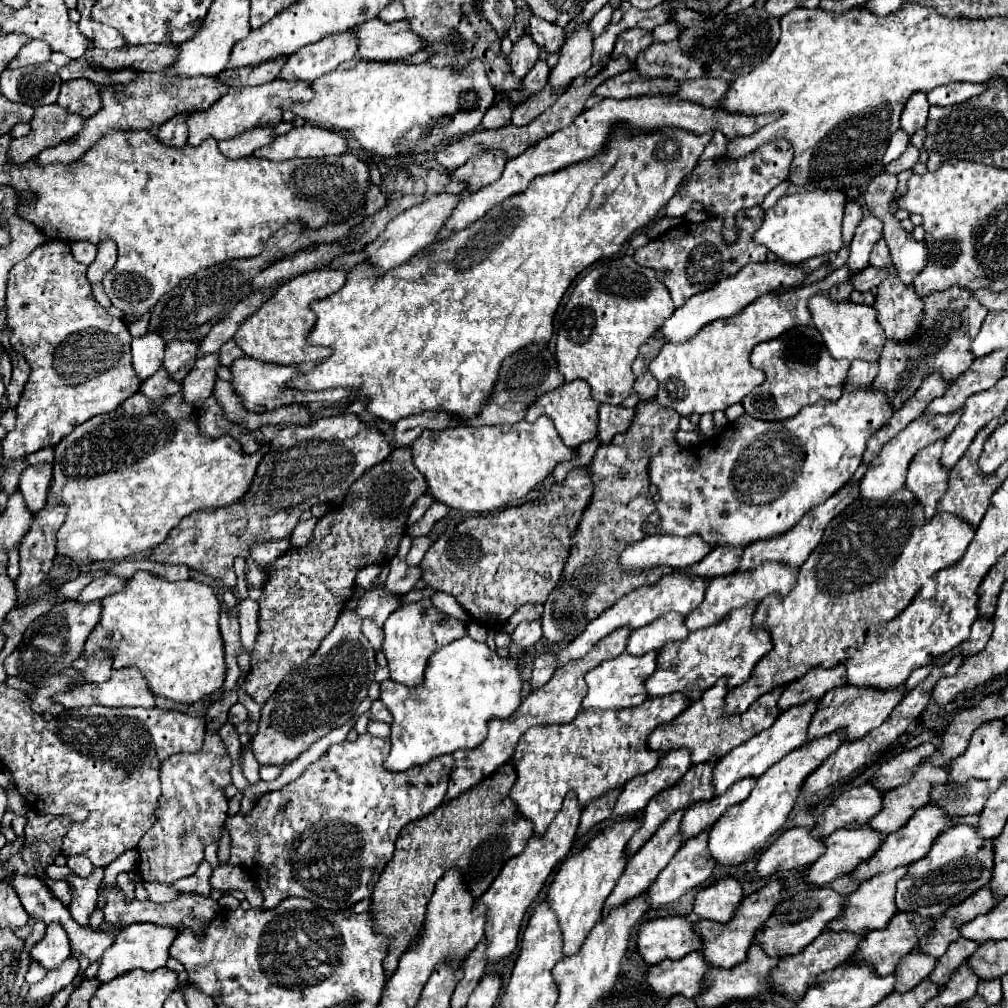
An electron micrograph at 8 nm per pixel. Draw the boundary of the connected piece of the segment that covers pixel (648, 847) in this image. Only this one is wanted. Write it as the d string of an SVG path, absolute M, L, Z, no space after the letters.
M676 810L672 816L668 816L668 820L664 820L664 824L660 824L660 828L656 830L656 834L652 836L652 840L648 840L648 844L644 844L644 848L640 848L626 864L618 884L614 886L612 894L608 896L606 904L604 904L604 912L610 912L612 908L624 904L626 900L634 898L634 896L640 896L648 890L648 886L656 880L656 876L664 870L664 866L672 860L672 856L680 850L682 842L684 842L684 836L680 836L680 822L682 822L682 816L684 816L686 810Z

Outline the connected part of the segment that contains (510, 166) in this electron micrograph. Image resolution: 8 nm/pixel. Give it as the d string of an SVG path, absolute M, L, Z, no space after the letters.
M656 94L656 96L634 96L634 98L626 98L626 100L612 100L606 98L602 102L598 102L596 106L592 106L590 110L584 110L568 128L554 132L552 136L540 140L540 144L528 148L524 154L510 158L502 176L488 184L486 188L466 196L454 210L452 218L448 220L448 224L440 230L438 240L448 238L452 232L458 232L460 228L466 228L468 224L472 224L474 220L478 220L480 216L484 216L484 212L488 212L490 208L494 208L496 204L500 204L502 200L524 192L528 188L528 184L542 174L548 172L558 172L574 162L582 162L588 160L592 156L596 156L598 152L604 150L614 126L618 122L628 122L628 126L634 132L654 132L656 128L662 126L680 126L686 128L690 132L696 134L704 134L704 132L714 132L720 130L728 140L736 138L736 136L750 136L756 130L760 130L760 126L774 122L780 116L780 112L776 114L762 114L762 116L750 116L750 114L734 114L734 112L726 112L724 108L714 108L714 106L702 106L702 104L694 104L688 100L680 100L676 94Z

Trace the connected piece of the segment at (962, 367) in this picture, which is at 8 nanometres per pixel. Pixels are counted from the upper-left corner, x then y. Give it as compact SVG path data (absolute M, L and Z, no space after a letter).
M966 288L940 292L934 298L924 302L936 308L924 308L924 322L922 322L920 336L910 344L896 344L888 340L880 354L880 372L872 382L872 388L884 390L892 398L894 410L898 410L910 396L914 396L914 392L922 384L924 376L928 376L928 372L938 370L944 380L952 382L962 372L968 370L968 366L976 358L970 352L970 344L976 338L988 314L986 308L976 300L974 292Z

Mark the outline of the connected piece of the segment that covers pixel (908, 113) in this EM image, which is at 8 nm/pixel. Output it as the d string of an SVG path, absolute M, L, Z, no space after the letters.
M914 92L910 96L910 100L902 112L902 118L900 118L900 126L908 136L912 136L918 128L926 126L928 108L930 108L930 104L928 104L924 92Z

